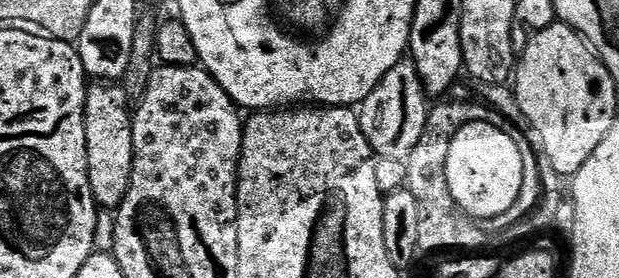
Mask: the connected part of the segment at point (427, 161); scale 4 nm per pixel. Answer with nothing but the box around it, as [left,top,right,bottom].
[404,102,529,253]

